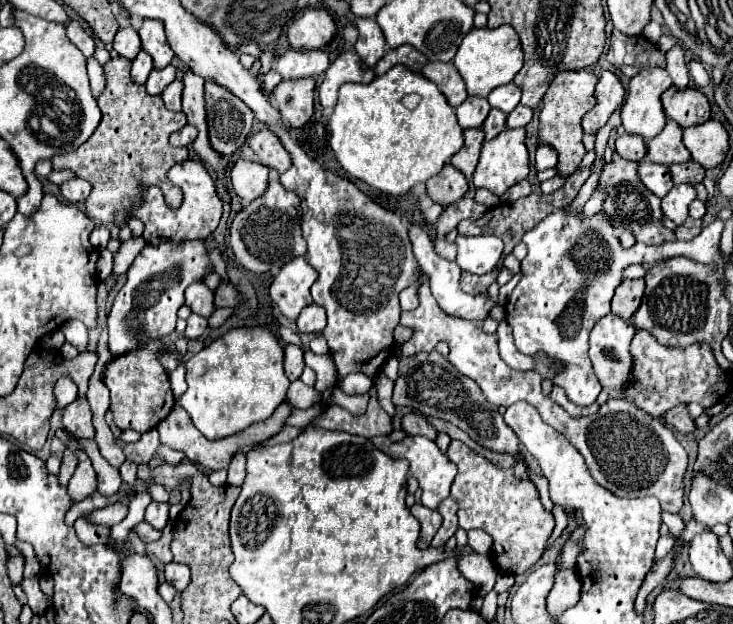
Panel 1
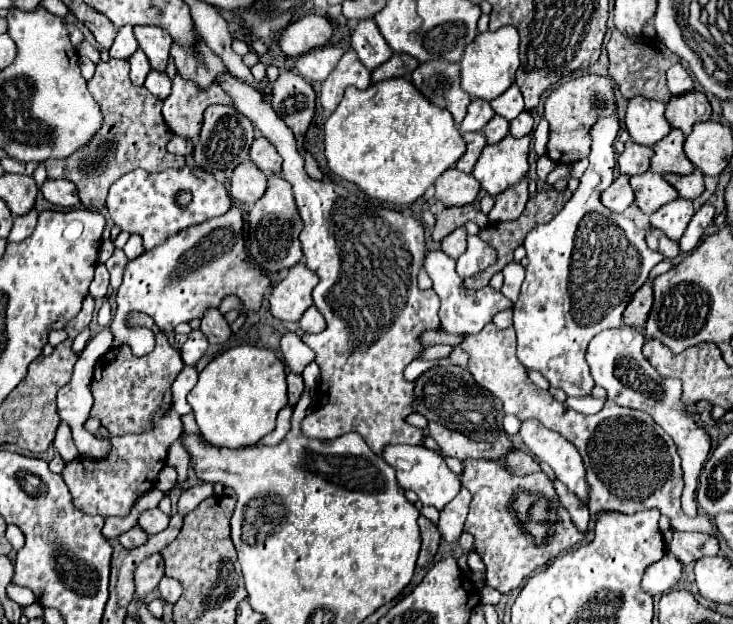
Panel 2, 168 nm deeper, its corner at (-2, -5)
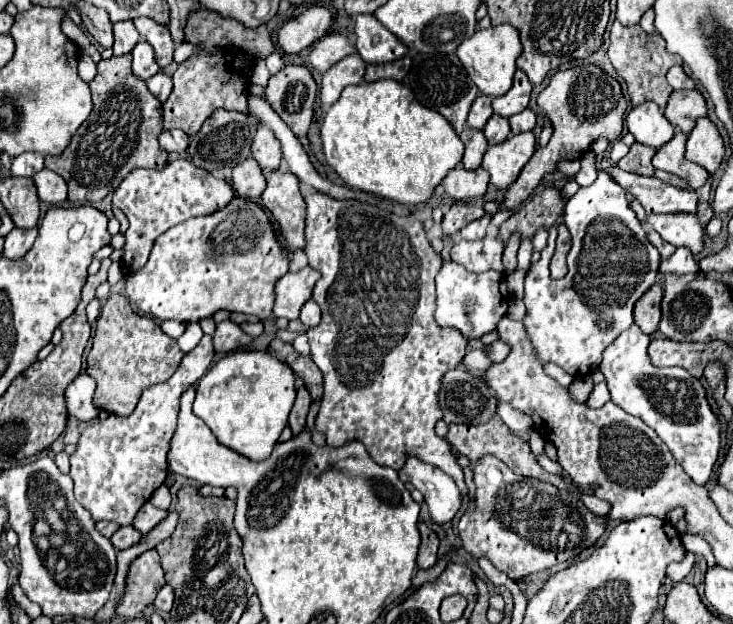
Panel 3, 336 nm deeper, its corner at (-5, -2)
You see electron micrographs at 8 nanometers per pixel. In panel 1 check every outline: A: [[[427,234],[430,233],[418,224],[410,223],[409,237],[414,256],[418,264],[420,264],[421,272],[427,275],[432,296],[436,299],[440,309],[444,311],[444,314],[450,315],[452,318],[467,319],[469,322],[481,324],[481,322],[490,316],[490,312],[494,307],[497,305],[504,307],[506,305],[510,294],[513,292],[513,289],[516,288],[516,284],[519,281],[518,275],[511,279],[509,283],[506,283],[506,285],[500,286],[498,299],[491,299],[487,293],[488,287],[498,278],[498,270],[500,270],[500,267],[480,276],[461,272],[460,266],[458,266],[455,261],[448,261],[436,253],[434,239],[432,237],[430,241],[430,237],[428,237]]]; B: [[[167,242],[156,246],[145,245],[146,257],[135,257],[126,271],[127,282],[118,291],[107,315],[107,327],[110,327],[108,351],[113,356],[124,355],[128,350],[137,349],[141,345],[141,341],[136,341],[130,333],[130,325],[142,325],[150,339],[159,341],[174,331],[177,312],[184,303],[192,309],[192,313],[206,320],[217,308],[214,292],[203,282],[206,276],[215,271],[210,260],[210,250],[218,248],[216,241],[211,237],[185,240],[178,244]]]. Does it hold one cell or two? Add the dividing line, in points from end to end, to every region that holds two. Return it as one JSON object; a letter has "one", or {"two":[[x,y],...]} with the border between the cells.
{"A":{"two":[[461,272],[458,284],[466,292],[470,294],[481,291],[486,292]]},"B":{"two":[[202,282],[196,281],[184,291],[185,302]]}}

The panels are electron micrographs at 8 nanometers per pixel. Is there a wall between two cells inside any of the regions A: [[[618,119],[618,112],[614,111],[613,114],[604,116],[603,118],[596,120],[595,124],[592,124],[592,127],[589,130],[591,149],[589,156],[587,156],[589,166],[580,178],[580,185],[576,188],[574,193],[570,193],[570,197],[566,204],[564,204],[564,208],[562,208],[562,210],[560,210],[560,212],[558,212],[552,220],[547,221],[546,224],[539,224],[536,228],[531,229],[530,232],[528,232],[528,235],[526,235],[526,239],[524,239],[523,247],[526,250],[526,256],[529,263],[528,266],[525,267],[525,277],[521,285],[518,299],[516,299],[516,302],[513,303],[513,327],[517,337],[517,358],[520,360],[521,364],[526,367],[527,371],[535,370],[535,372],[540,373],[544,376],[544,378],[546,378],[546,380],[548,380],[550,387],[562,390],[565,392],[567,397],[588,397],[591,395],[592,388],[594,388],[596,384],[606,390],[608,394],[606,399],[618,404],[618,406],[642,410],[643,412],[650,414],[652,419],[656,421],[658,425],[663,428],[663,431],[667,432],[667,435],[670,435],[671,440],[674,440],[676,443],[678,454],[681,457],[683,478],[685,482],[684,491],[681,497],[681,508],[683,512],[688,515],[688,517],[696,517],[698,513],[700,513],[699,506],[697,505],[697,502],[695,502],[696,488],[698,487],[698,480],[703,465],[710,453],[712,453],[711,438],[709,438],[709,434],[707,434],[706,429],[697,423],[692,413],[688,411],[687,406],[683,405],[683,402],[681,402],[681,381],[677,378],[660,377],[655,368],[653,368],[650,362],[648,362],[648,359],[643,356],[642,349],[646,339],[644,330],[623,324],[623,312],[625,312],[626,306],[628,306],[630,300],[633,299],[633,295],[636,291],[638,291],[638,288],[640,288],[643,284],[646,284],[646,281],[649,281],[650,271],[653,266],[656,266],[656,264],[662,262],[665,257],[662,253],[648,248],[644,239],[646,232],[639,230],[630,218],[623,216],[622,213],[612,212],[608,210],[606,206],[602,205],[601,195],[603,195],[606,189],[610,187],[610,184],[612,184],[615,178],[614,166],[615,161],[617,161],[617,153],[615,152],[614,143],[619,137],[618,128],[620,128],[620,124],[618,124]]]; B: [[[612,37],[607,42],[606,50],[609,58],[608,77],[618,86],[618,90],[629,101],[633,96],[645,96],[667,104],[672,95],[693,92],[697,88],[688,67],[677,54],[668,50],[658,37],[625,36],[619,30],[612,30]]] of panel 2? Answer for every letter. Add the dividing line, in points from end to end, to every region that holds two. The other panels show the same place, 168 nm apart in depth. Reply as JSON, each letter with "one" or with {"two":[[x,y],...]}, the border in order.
{"A":{"two":[[622,324],[607,327],[587,344],[585,361],[595,383]]},"B":{"two":[[681,62],[674,63],[666,71],[666,86],[673,94]]}}

